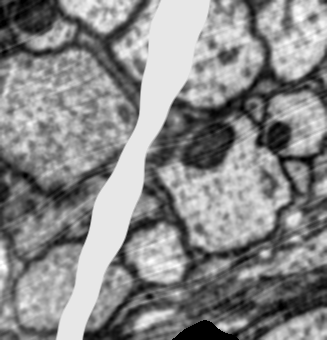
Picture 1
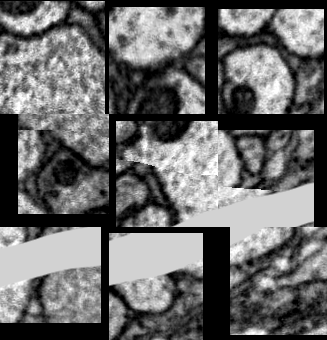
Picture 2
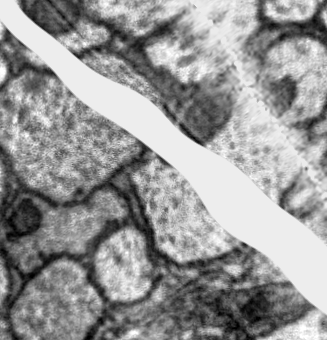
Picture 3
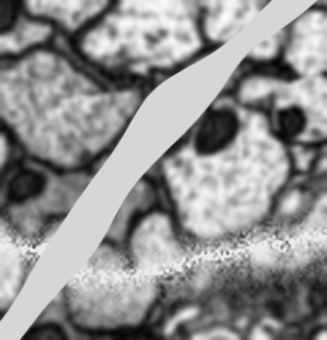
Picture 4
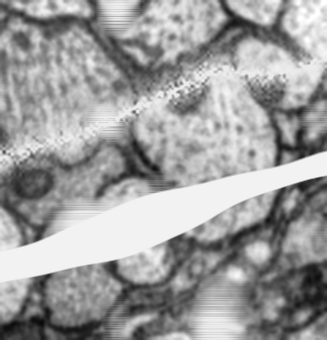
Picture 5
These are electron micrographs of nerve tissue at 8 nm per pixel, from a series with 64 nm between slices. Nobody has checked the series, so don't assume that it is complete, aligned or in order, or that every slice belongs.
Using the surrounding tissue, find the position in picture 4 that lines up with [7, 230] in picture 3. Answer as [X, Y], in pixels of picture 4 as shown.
[9, 193]

